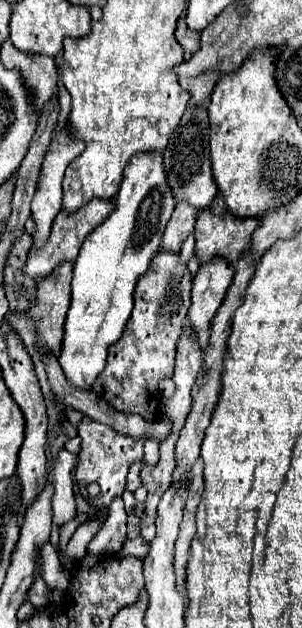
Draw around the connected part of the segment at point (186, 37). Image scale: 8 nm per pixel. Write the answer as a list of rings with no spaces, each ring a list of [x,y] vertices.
[[[185,16],[179,18],[175,36],[177,36],[177,42],[185,48],[187,54],[195,54],[195,52],[201,48],[201,46],[199,46],[199,36],[201,36],[201,32],[193,32],[193,30],[189,30],[187,24],[185,24]]]

